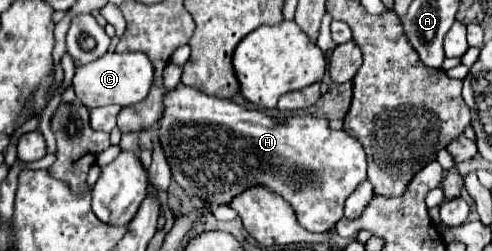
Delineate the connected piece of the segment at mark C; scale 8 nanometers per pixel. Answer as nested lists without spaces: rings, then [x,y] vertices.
[[[140,51],[138,53],[106,53],[104,57],[88,65],[76,67],[72,87],[76,91],[76,97],[90,109],[112,105],[112,103],[120,107],[128,107],[132,103],[140,103],[142,99],[146,99],[154,79],[152,75],[154,75],[152,63]]]

